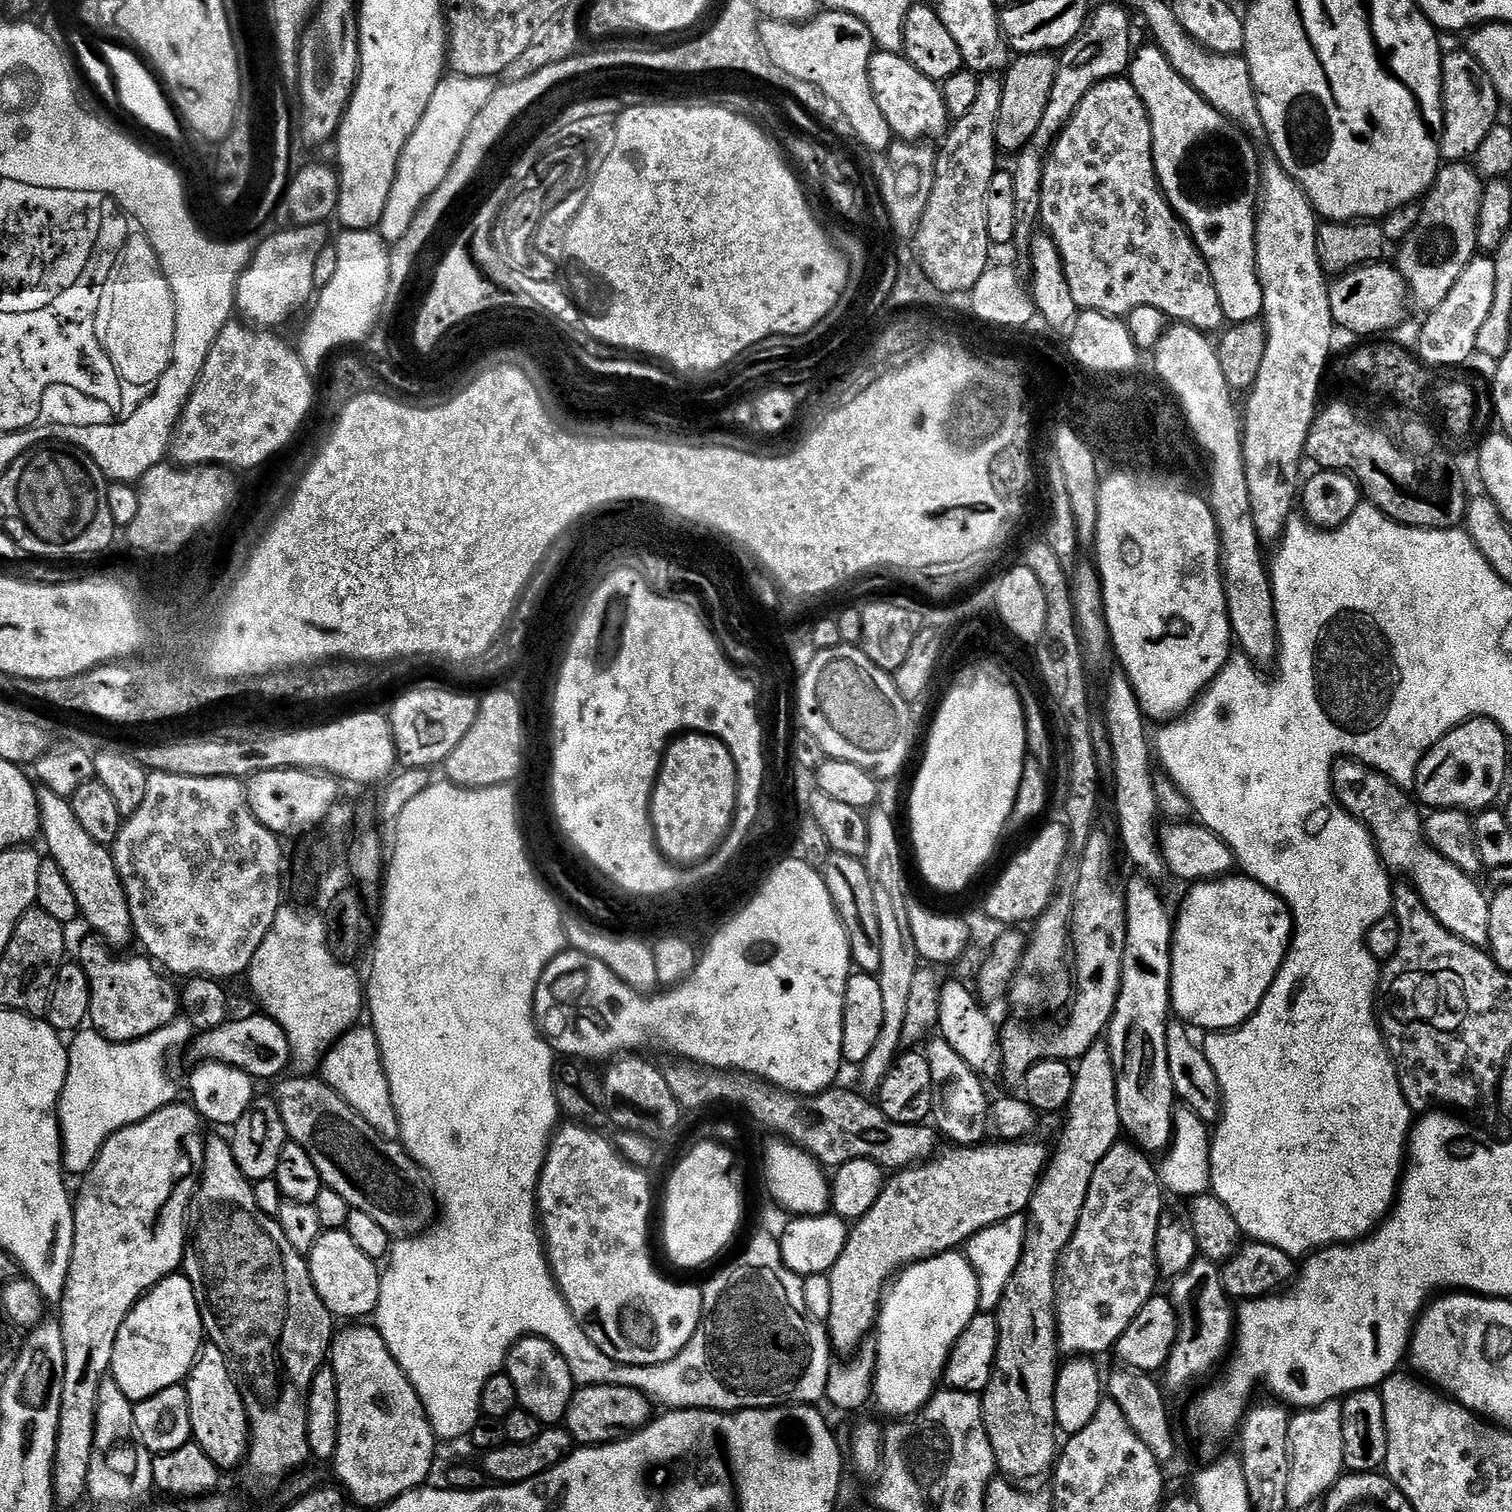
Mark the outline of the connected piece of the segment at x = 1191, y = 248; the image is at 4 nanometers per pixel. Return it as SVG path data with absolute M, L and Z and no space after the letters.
M1117 78L1094 86L1056 137L1044 161L1038 220L1060 252L1077 309L1124 318L1136 307L1154 307L1169 321L1188 324L1205 334L1225 323L1208 264L1156 182L1150 118L1131 79Z

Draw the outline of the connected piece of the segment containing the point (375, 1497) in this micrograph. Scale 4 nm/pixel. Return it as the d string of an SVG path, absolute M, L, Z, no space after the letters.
M344 1326L335 1333L330 1349L330 1367L338 1386L338 1446L334 1457L339 1487L360 1508L383 1509L399 1496L414 1492L432 1472L438 1441L414 1386L390 1354L386 1342L375 1327Z

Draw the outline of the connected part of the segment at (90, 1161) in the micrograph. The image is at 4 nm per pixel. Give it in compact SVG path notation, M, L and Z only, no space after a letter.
M180 1014L154 1034L131 1040L128 1044L115 1044L113 1040L107 1040L101 1032L95 1030L81 1030L71 1037L72 1044L70 1040L67 1045L68 1073L58 1105L60 1143L64 1146L62 1167L65 1173L87 1174L94 1166L102 1146L113 1134L126 1126L142 1122L150 1114L162 1110L177 1099L176 1084L168 1073L168 1055L178 1051L188 1039L189 1043L193 1036L192 1023L187 1016Z

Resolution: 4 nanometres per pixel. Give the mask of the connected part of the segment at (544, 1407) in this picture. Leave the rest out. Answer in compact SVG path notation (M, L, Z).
M541 1336L524 1337L508 1351L506 1371L510 1382L514 1382L519 1407L534 1414L534 1418L538 1418L544 1426L556 1426L563 1421L578 1385L570 1374L566 1358L562 1358L550 1341Z

